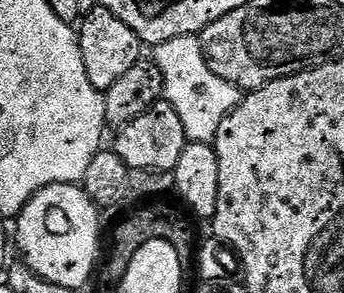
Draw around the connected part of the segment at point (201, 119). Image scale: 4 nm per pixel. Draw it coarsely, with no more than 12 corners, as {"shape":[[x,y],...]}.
{"shape":[[199,35],[155,45],[163,99],[189,141],[212,144],[240,105]]}

